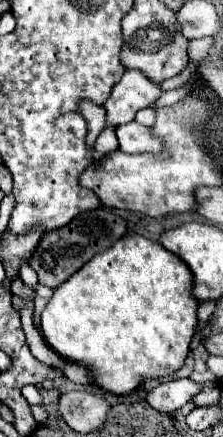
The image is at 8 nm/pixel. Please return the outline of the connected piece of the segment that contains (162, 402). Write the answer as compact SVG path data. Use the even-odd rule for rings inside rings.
M179 378L179 380L171 380L171 382L161 382L157 388L153 388L147 394L145 400L149 402L151 408L173 414L175 410L179 410L181 406L191 402L199 390L201 390L201 384L197 384L189 378Z

